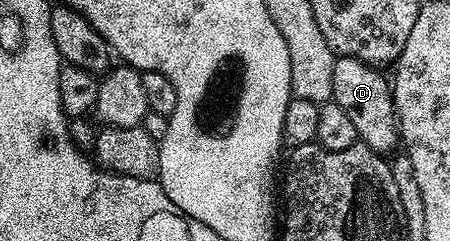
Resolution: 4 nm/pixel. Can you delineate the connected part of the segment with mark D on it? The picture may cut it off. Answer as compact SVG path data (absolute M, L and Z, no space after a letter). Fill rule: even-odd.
M337 56L334 64L332 101L337 102L339 108L343 108L343 112L347 112L351 124L355 124L355 132L360 145L371 148L376 154L382 156L392 155L398 149L396 146L399 146L399 127L390 79L386 75L384 78L381 75L384 73L378 67L369 66L363 60Z

